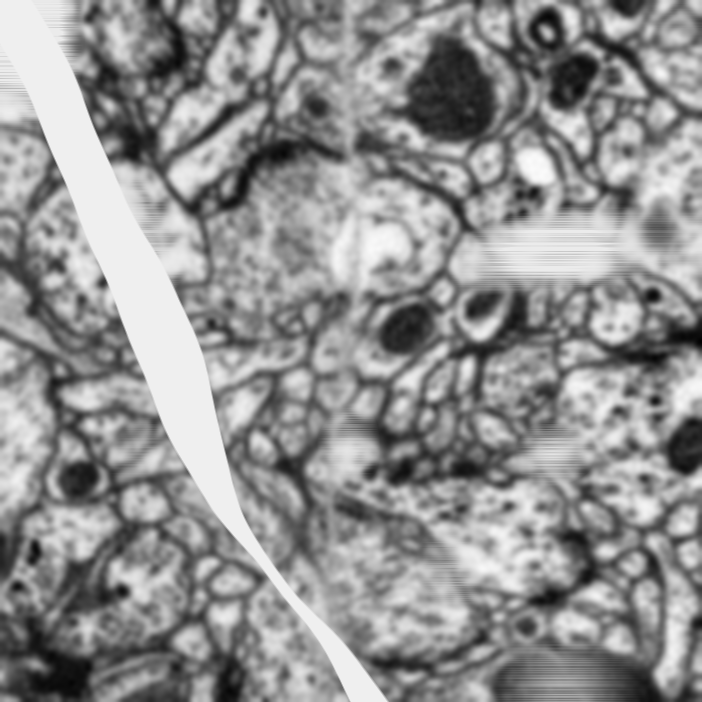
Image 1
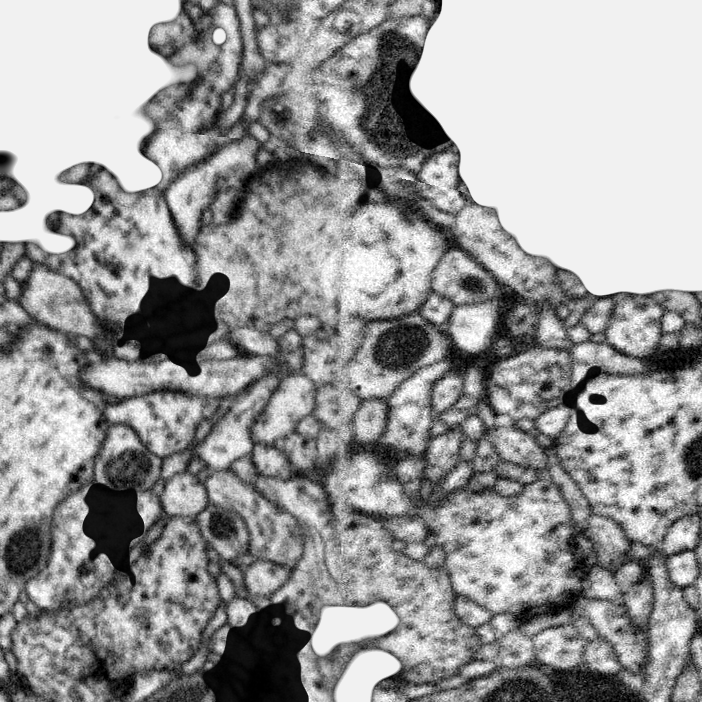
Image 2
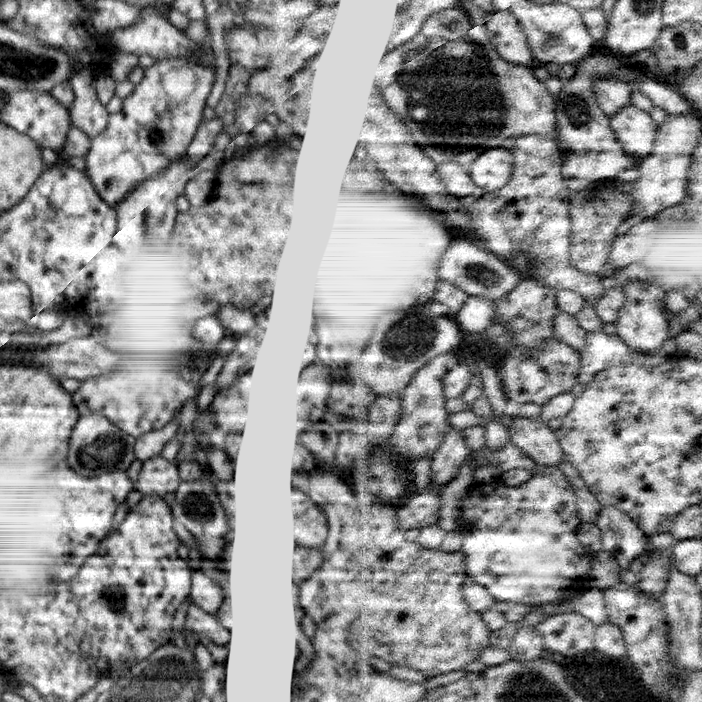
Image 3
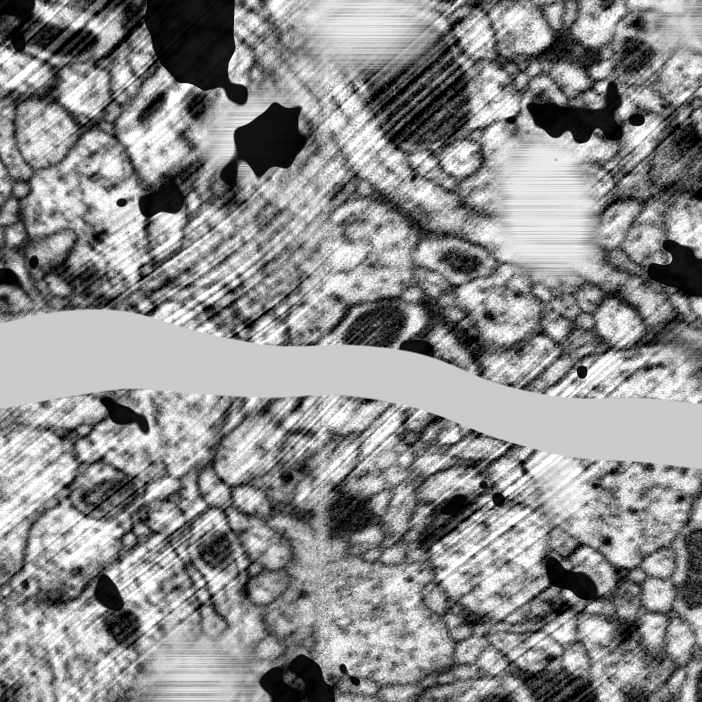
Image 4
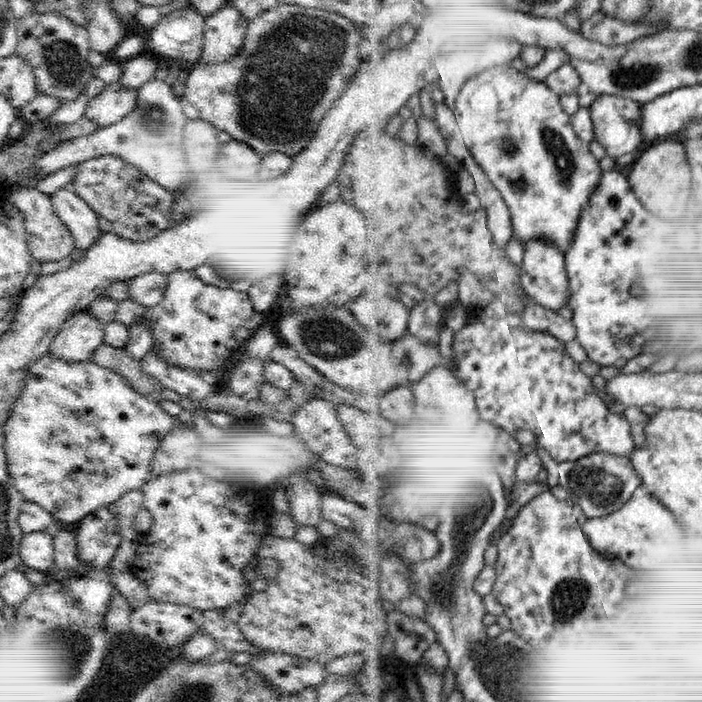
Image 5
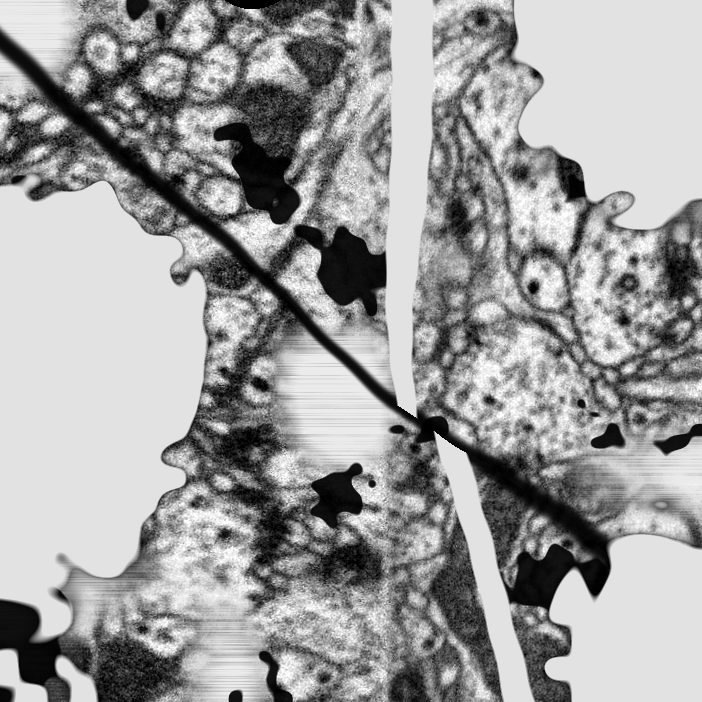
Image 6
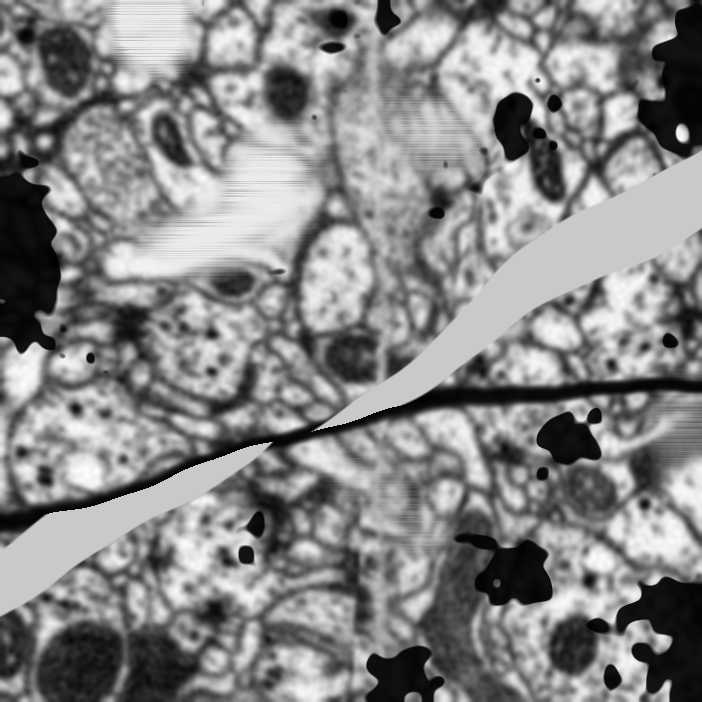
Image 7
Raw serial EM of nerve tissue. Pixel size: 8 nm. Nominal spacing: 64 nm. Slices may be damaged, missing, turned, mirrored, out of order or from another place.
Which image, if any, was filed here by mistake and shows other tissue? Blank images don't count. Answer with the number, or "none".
none

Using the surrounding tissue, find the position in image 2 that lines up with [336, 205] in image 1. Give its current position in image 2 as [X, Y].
[322, 225]

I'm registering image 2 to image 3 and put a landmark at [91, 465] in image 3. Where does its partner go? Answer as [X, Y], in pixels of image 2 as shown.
[117, 482]

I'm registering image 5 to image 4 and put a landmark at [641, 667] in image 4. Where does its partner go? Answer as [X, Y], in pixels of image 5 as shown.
[52, 623]

